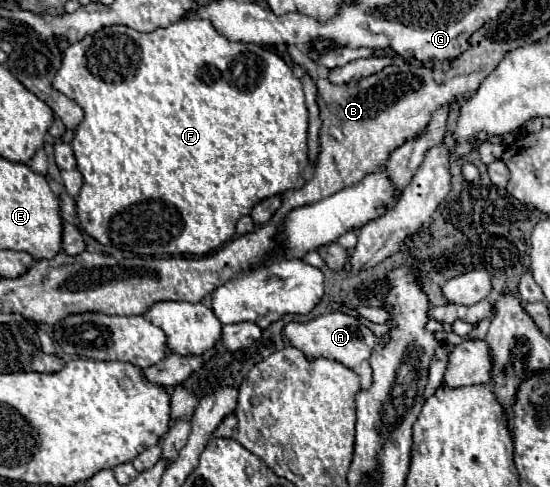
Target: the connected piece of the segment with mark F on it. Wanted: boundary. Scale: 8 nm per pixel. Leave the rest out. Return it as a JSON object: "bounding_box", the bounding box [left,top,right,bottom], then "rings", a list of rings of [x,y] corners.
{"bounding_box":[54,19,310,257],"rings":[[[182,19],[166,29],[156,29],[152,33],[138,33],[130,27],[124,27],[124,25],[112,25],[112,27],[104,27],[100,31],[96,31],[94,35],[88,35],[86,39],[78,41],[78,43],[72,43],[66,51],[64,51],[64,59],[62,59],[62,67],[60,71],[56,73],[54,77],[54,87],[64,93],[68,99],[76,101],[82,111],[84,111],[84,119],[82,123],[76,127],[76,135],[72,139],[72,149],[74,149],[74,157],[76,157],[76,169],[82,173],[84,177],[84,185],[82,185],[82,191],[78,195],[78,201],[76,201],[76,213],[78,213],[78,219],[80,219],[80,225],[96,239],[100,241],[102,245],[112,245],[120,251],[130,251],[134,255],[196,255],[196,257],[202,257],[202,255],[208,255],[210,251],[216,251],[218,247],[222,247],[232,235],[234,235],[234,229],[236,229],[236,221],[244,215],[250,215],[252,207],[256,203],[260,203],[262,199],[268,199],[268,197],[274,197],[274,195],[284,195],[286,191],[290,189],[300,189],[302,187],[302,175],[304,171],[308,173],[310,167],[308,167],[308,145],[306,145],[306,131],[308,131],[308,111],[306,111],[306,105],[304,105],[304,93],[302,93],[302,83],[298,77],[294,77],[292,69],[284,63],[284,59],[280,59],[276,53],[270,53],[266,51],[264,47],[260,45],[252,45],[252,43],[232,43],[228,41],[224,35],[220,35],[212,23],[208,19]]]}

